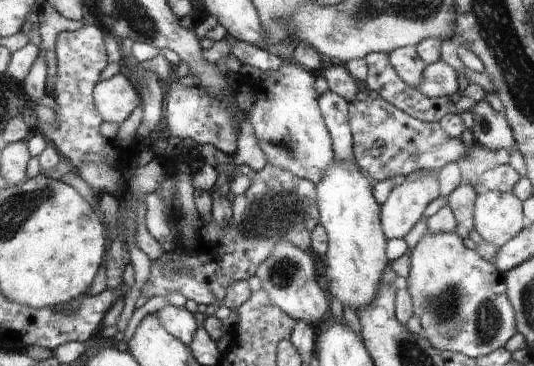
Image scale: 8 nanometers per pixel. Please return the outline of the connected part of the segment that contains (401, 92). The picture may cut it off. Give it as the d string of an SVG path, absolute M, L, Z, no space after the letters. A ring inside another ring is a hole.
M370 53L366 56L365 61L367 62L368 76L366 76L366 84L368 85L369 90L374 90L378 92L382 99L386 102L390 102L401 110L421 121L426 122L439 122L439 120L446 116L447 114L462 114L462 112L472 112L472 108L476 106L476 101L470 97L464 95L464 91L461 93L458 91L454 92L452 96L440 97L440 98L428 98L424 94L420 94L418 90L412 88L412 86L406 84L398 76L394 67L390 63L390 58L386 53Z

